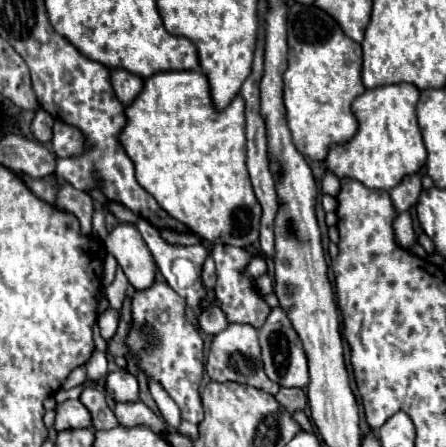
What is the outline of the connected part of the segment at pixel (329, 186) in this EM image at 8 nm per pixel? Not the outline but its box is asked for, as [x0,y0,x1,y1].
[322,174,340,196]

